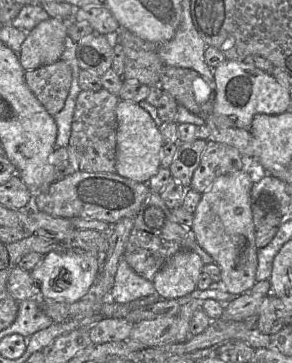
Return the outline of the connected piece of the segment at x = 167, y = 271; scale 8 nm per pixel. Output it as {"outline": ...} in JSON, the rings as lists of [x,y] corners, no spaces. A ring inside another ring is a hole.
{"outline":[[[183,250],[171,257],[155,274],[153,285],[164,299],[185,298],[197,288],[204,263],[192,250]]]}

